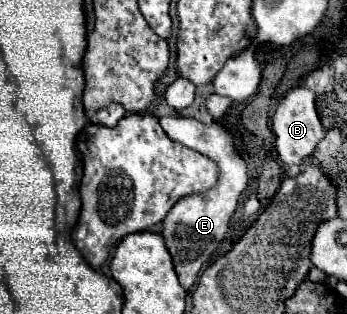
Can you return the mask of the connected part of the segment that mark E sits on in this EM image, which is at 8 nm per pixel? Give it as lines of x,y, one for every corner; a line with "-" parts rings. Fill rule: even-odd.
162,117
160,125
166,131
166,135
170,135
174,141
210,157
218,165
218,183
212,189
182,197
162,219
160,233
166,241
168,253
172,255
172,263
180,279
180,285
184,289
190,289
196,283
202,265
210,259
210,255
218,249
218,245
228,233
230,217
236,211
238,199
248,185
248,171
246,171
246,163
234,151
230,133
222,125
218,123
204,125
196,119
186,119
186,117

